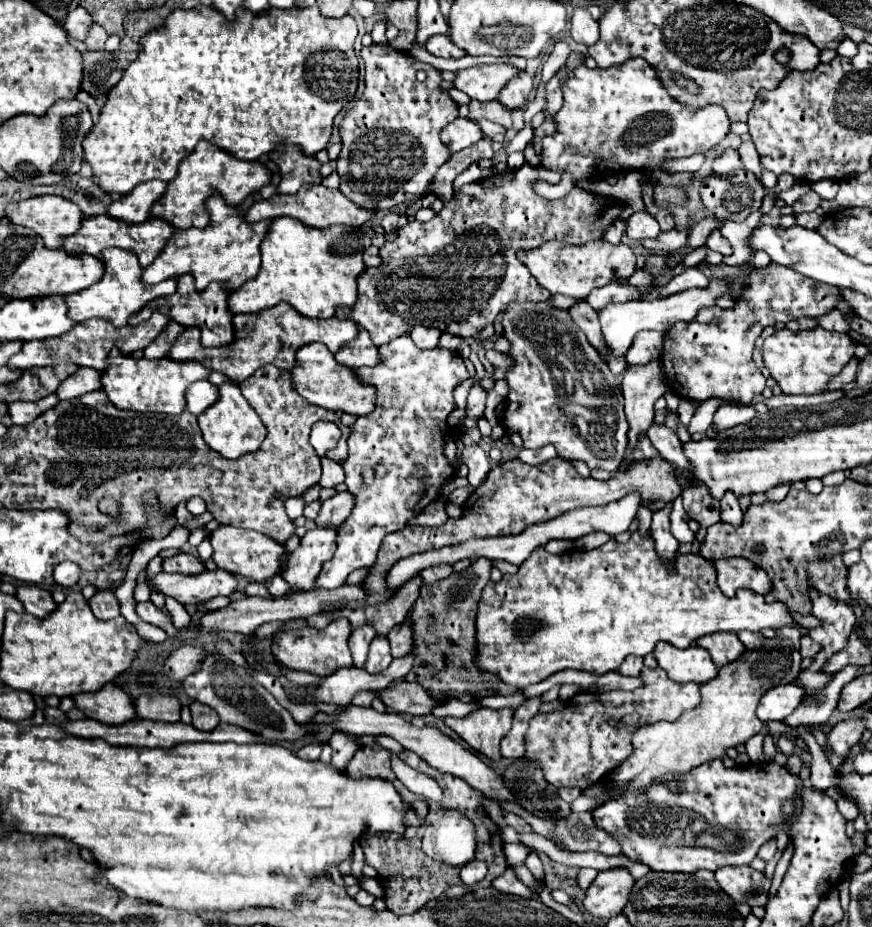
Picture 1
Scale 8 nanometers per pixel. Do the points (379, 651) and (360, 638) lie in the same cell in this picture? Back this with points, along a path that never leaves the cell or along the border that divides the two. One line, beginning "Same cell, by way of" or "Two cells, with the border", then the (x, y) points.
Two cells, with the border (364, 668), (365, 661), (368, 657), (369, 647), (371, 646), (371, 641), (373, 641), (376, 634)

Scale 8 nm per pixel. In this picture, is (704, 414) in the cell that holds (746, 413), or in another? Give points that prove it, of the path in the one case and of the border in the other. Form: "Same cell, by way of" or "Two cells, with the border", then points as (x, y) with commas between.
Two cells, with the border (712, 428), (714, 416), (719, 407), (722, 407), (724, 404), (733, 404), (738, 406), (741, 405)

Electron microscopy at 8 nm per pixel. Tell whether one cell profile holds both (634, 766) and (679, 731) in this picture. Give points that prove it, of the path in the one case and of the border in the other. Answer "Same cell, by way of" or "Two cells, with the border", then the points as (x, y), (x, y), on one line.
Same cell, by way of (655, 746)

